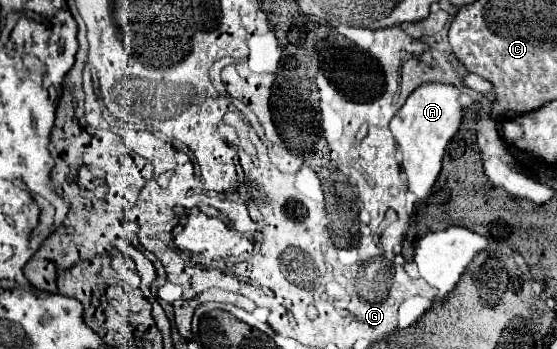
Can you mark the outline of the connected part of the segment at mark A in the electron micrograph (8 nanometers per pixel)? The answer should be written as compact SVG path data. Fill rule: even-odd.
M423 83L405 101L405 105L391 119L391 133L403 151L401 167L407 173L407 185L417 195L425 199L441 171L441 159L445 147L463 123L463 105L459 101L461 91L451 83Z

